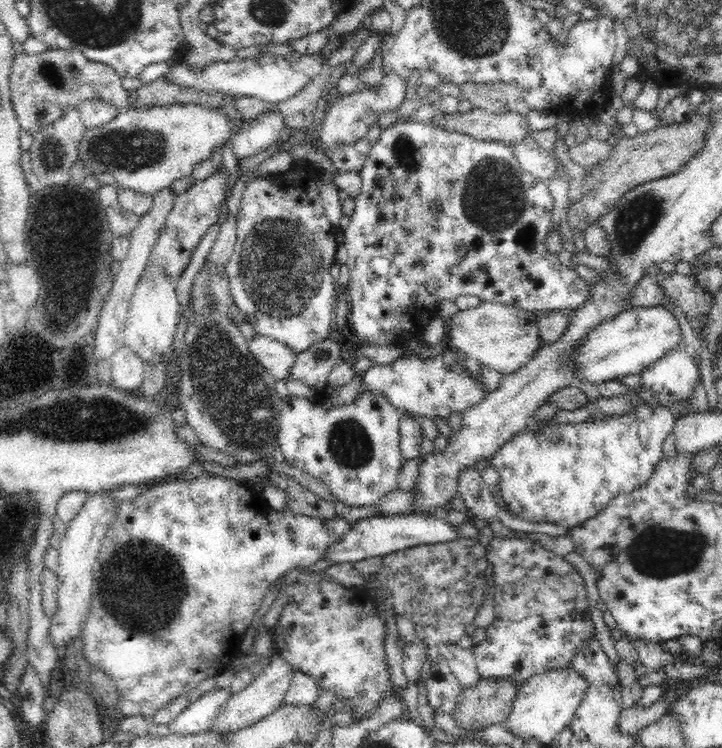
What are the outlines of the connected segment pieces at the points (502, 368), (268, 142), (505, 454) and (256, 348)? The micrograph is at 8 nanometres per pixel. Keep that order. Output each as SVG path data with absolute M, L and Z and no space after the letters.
M481 302L475 308L463 307L458 314L447 318L446 346L474 359L490 376L517 372L526 366L542 347L538 334L536 313L498 302Z
M274 110L259 114L233 136L231 148L238 160L264 151L272 146L285 128L284 115Z
M638 403L626 414L612 414L607 419L595 418L588 422L556 425L549 418L539 423L539 431L528 431L526 427L518 432L487 462L500 475L498 488L510 513L520 519L561 524L569 529L598 515L612 498L628 494L652 478L662 460L662 444L672 434L675 422L675 414L668 407L654 408L648 403Z
M256 335L250 340L248 347L259 364L262 364L276 380L288 377L298 356L286 344L262 335Z

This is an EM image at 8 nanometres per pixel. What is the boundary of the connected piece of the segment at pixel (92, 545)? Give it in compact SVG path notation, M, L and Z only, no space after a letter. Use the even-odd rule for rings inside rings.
M108 491L90 493L79 514L69 522L67 530L59 546L59 580L58 610L51 617L50 637L54 646L66 646L78 638L88 607L92 600L93 570L98 558L101 544L118 513L120 502Z

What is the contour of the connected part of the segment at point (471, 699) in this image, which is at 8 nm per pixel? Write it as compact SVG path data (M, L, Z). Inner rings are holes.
M481 678L458 696L452 717L464 730L481 730L504 723L513 708L520 685L506 679Z

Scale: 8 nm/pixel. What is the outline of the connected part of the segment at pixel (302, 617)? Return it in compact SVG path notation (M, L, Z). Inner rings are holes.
M305 567L288 571L280 581L285 584L285 590L294 601L284 607L277 624L267 630L272 635L275 651L280 657L288 661L296 672L306 673L312 679L318 680L321 692L334 692L337 700L351 700L348 707L353 712L354 722L362 722L374 714L382 698L396 696L396 688L389 679L390 673L384 652L386 625L376 616L376 608L370 598L368 602L352 602L356 598L354 588L347 588L336 580L325 579L323 575L322 571L306 574Z

